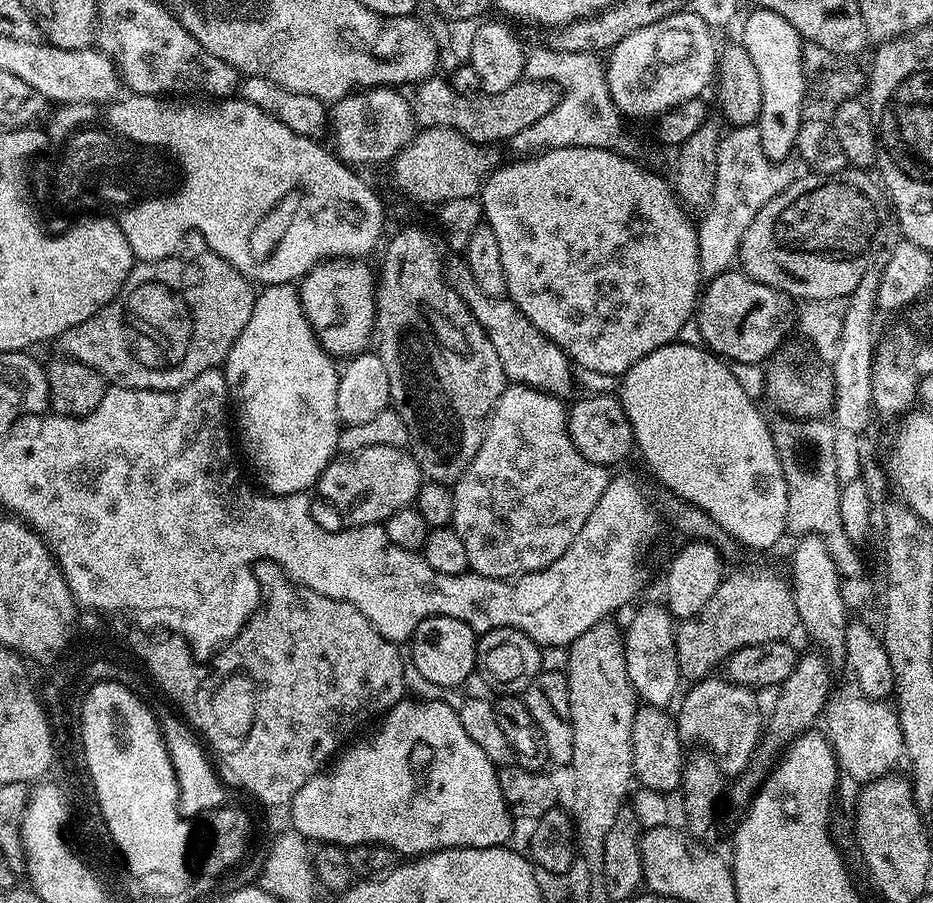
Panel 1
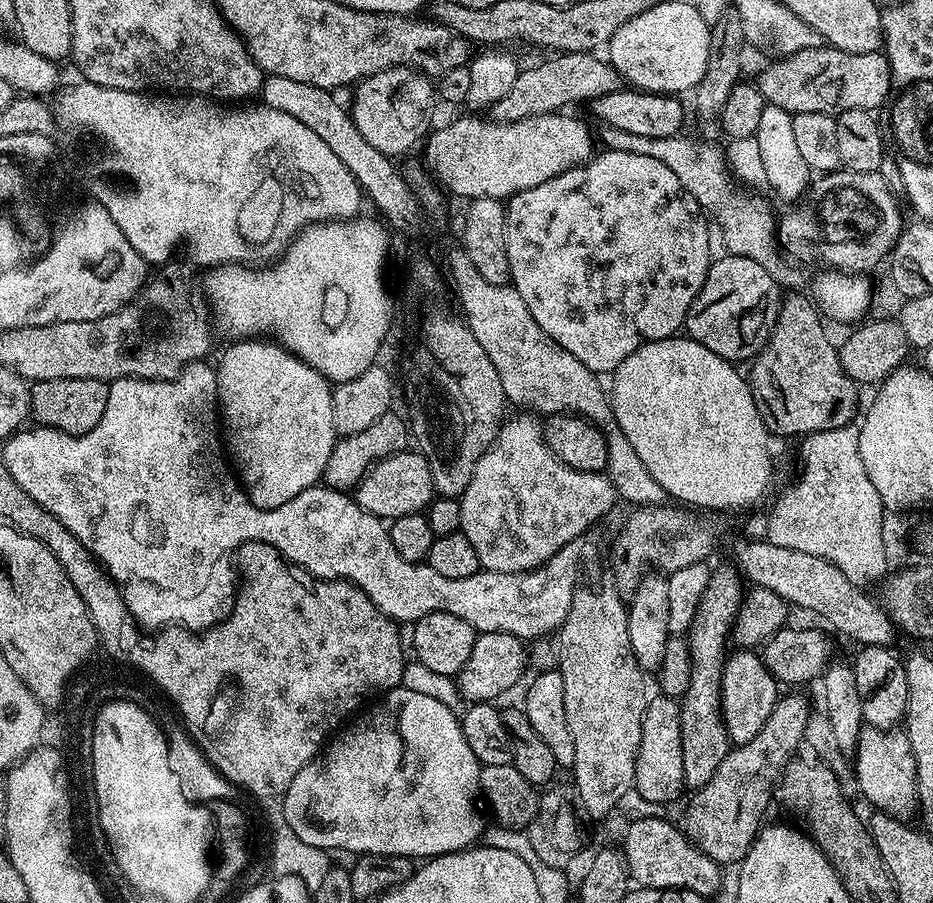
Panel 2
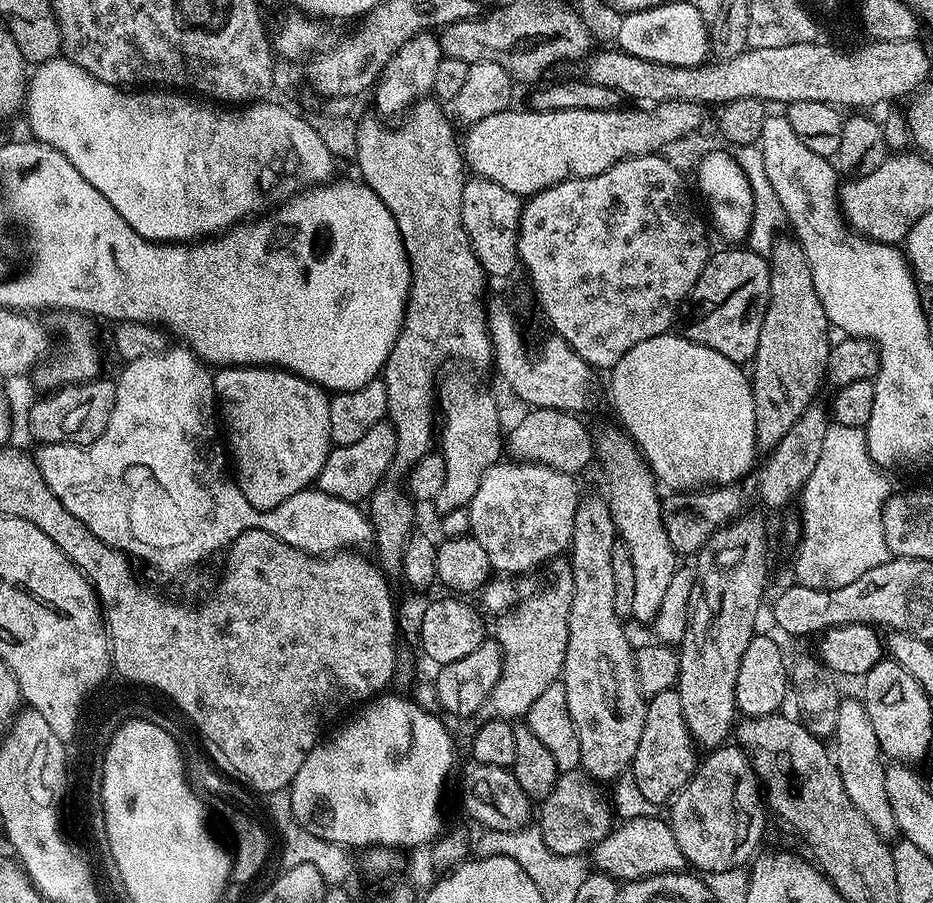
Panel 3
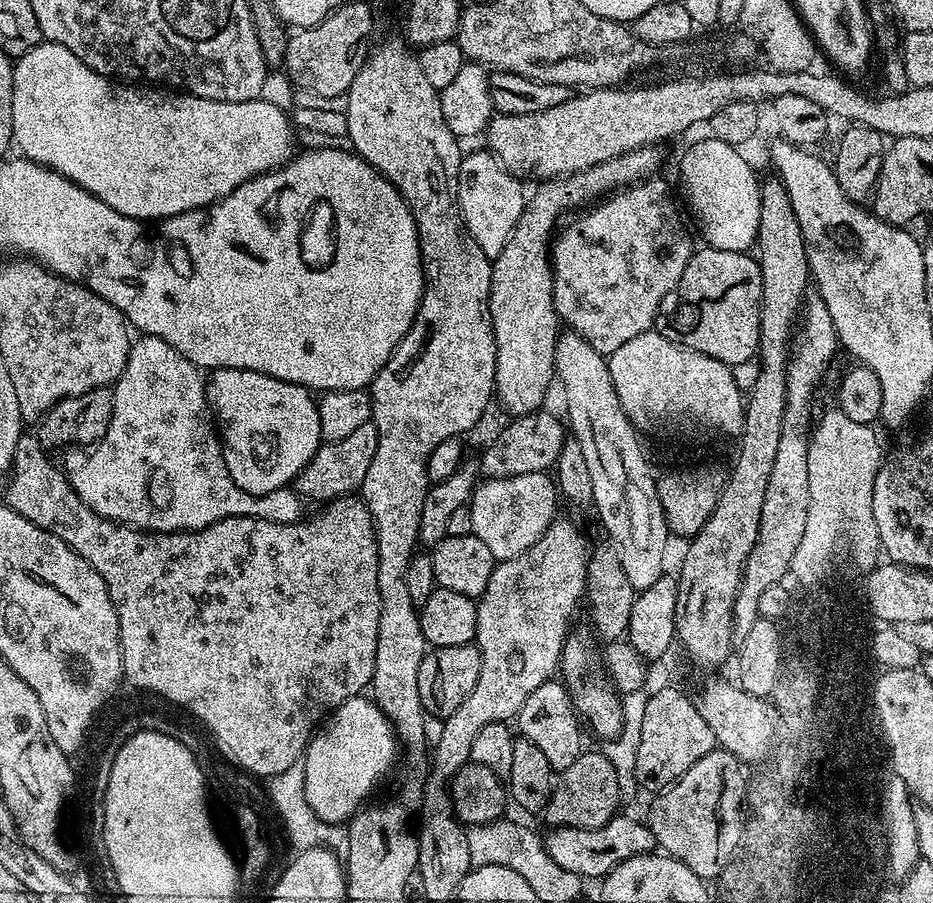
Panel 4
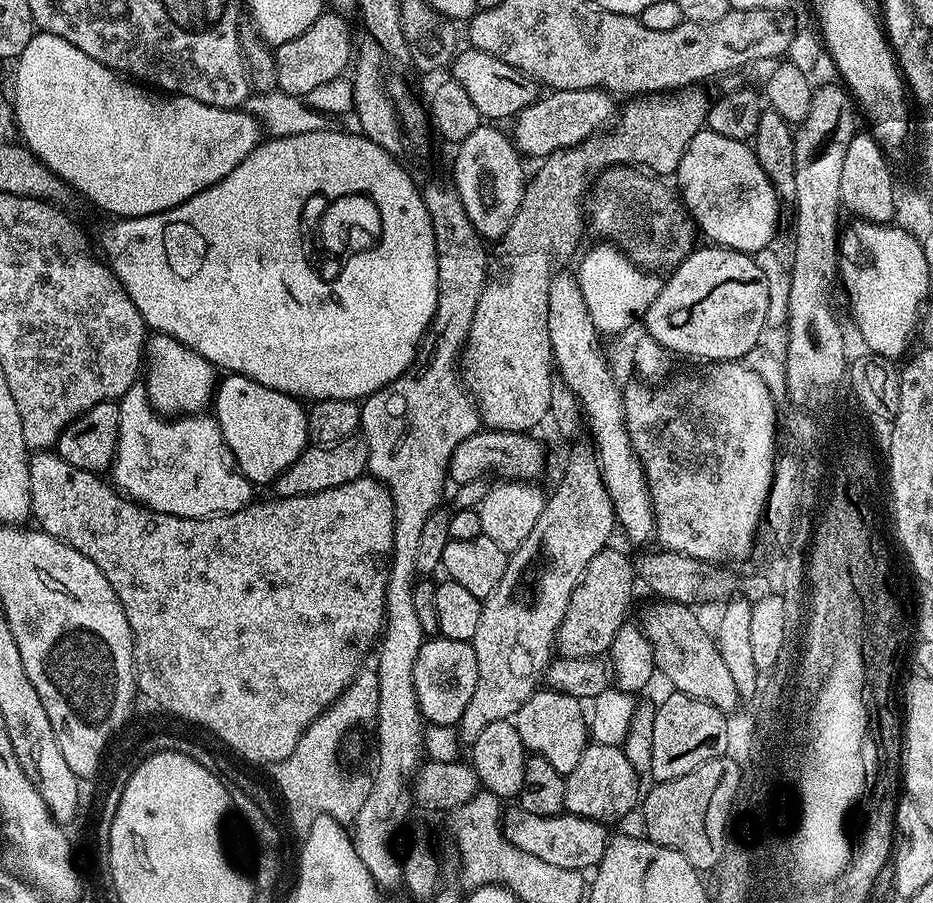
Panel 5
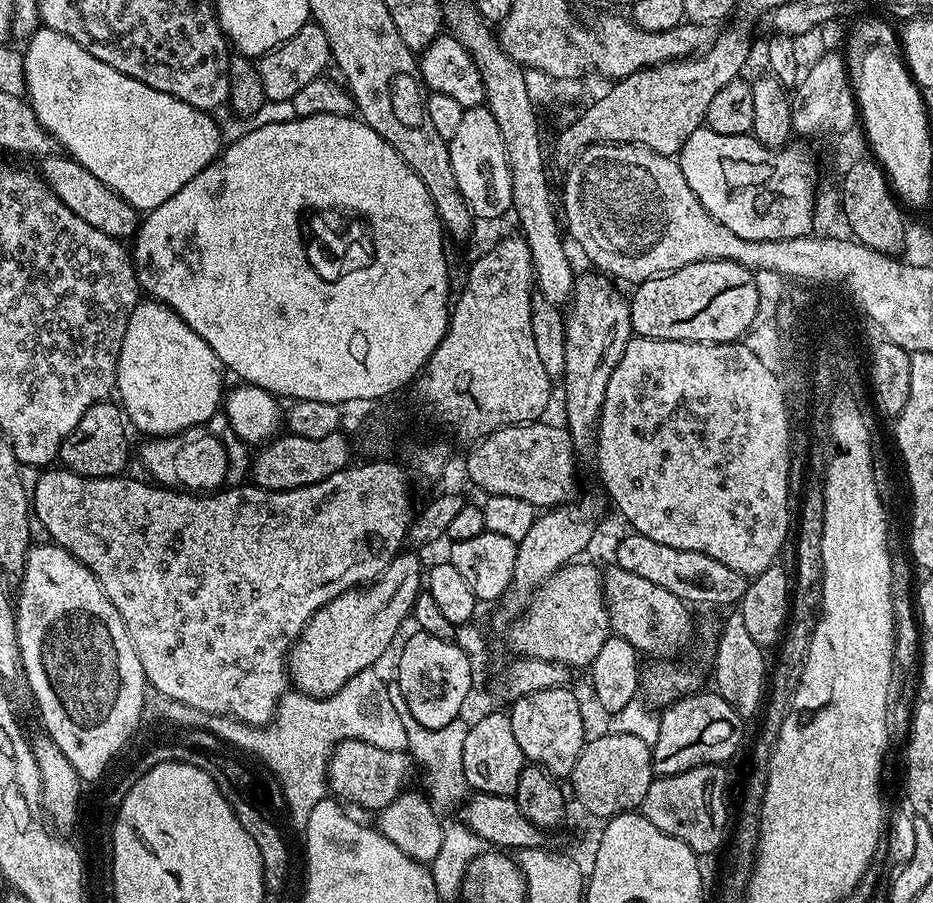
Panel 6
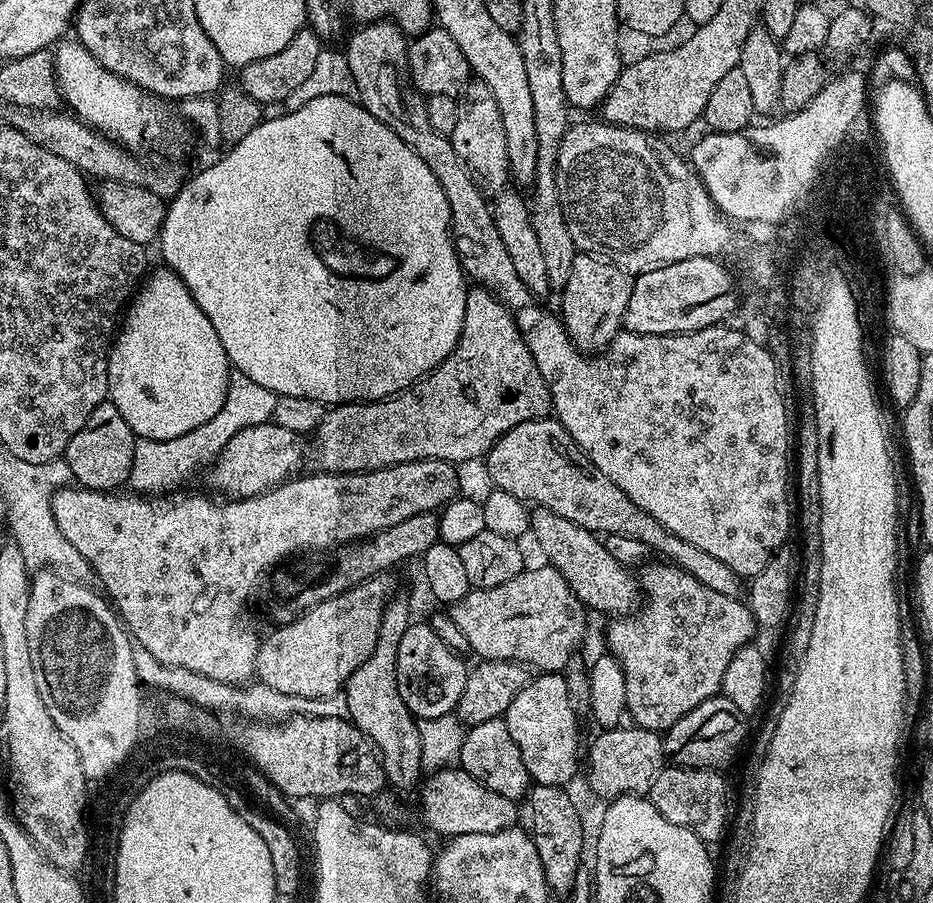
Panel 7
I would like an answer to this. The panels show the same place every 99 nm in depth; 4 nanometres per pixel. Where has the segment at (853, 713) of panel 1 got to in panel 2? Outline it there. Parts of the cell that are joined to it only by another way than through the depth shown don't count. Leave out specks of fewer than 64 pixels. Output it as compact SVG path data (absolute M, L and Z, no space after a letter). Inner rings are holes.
M865 727L860 733L860 741L856 743L854 767L860 796L868 799L876 810L905 822L917 815L916 763L907 731Z

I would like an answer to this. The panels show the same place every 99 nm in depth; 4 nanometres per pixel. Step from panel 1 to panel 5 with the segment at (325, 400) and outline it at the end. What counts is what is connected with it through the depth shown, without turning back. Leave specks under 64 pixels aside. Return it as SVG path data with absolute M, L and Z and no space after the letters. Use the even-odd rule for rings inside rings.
M228 374L217 383L214 393L214 419L216 425L222 430L222 438L231 450L236 460L236 466L246 479L253 485L268 484L277 479L309 447L308 414L303 404L295 396L287 396L284 392L270 390L258 382L245 376Z

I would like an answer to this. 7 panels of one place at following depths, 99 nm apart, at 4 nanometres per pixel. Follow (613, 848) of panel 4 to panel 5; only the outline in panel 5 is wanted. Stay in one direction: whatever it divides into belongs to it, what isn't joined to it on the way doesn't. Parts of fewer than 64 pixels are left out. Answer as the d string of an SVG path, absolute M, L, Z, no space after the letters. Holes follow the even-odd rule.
M519 806L505 811L502 816L503 832L506 839L521 850L550 862L553 866L566 867L568 870L592 870L604 858L604 851L610 839L605 825L598 820L582 818L571 814L543 816L530 814L530 810Z

